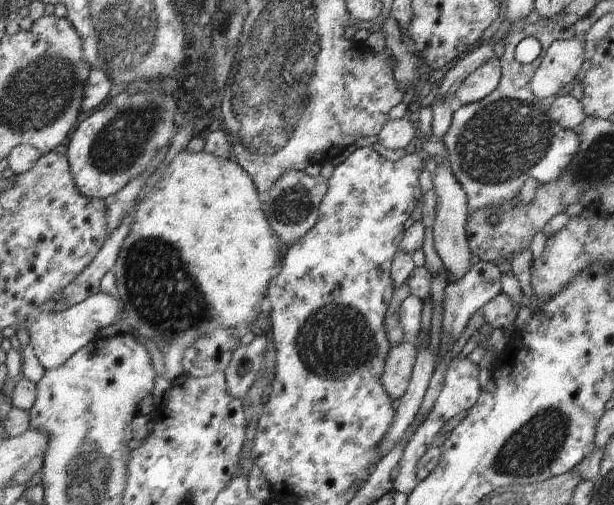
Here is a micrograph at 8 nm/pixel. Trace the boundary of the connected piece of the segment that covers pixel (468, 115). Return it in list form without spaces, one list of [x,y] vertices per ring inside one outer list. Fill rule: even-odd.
[[[539,18],[537,22],[519,28],[514,23],[501,42],[505,45],[505,54],[500,59],[501,78],[497,89],[483,100],[462,105],[453,114],[449,131],[442,138],[446,147],[444,160],[465,190],[469,212],[514,200],[528,178],[534,178],[539,185],[557,182],[579,148],[578,131],[563,129],[550,116],[555,98],[539,99],[529,88],[549,46],[555,40],[573,38],[574,26],[562,18]],[[526,37],[535,38],[542,52],[535,62],[523,65],[515,60],[514,51]]]

